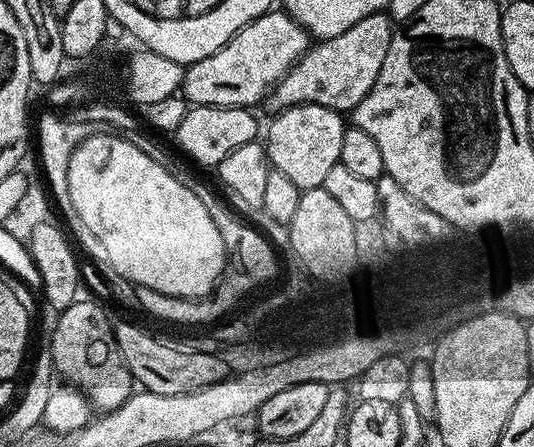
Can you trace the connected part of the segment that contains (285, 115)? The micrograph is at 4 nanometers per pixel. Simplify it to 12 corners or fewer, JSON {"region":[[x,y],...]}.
{"region":[[281,109],[265,129],[271,169],[303,190],[340,162],[343,113]]}

